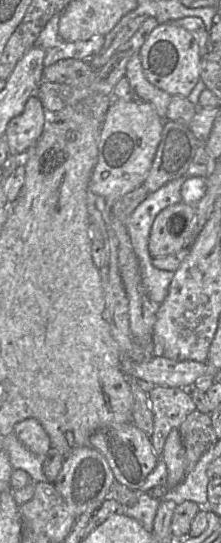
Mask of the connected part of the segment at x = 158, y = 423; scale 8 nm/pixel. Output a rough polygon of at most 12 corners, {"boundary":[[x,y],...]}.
{"boundary":[[154,386],[150,441],[161,457],[169,433],[196,410],[189,389]]}

